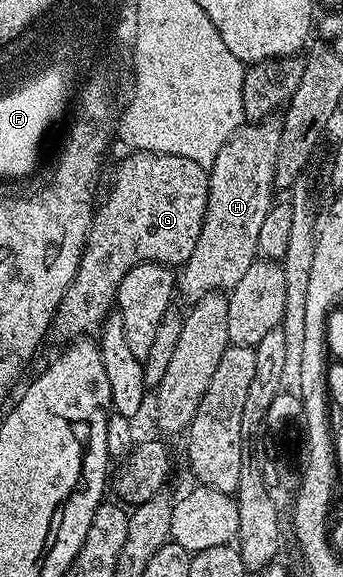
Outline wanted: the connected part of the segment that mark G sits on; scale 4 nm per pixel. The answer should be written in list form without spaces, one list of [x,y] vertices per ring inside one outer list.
[[[148,150],[128,155],[115,170],[115,179],[111,182],[107,199],[98,203],[87,233],[87,247],[79,258],[77,272],[51,321],[50,337],[55,337],[62,344],[94,335],[102,327],[107,315],[112,313],[117,288],[121,280],[125,280],[125,272],[129,272],[129,268],[142,262],[179,268],[189,260],[189,256],[193,256],[193,248],[197,248],[197,236],[201,236],[201,224],[209,204],[208,167],[185,160],[185,156],[154,154]]]

